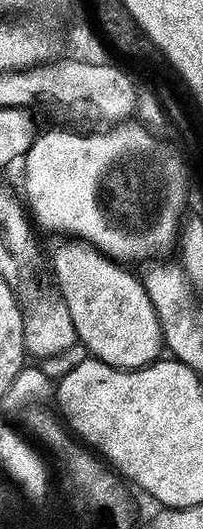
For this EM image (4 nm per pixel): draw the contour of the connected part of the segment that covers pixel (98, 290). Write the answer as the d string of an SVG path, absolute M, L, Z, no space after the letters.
M73 237L54 239L50 245L52 273L79 342L110 367L134 370L155 362L164 347L161 323L143 280L88 243Z

